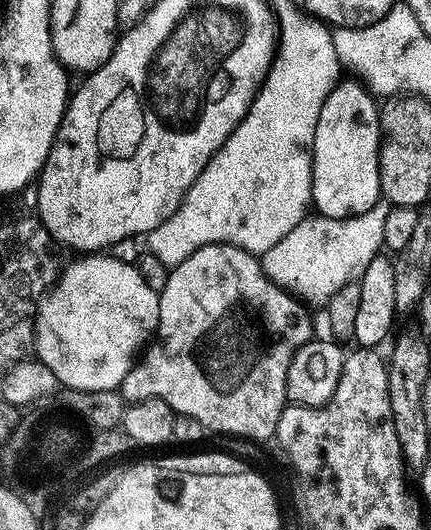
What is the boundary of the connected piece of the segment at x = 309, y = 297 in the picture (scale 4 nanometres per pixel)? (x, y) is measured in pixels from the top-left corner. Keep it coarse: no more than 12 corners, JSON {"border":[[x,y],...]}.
{"border":[[392,204],[307,215],[260,256],[312,308],[358,282]]}

